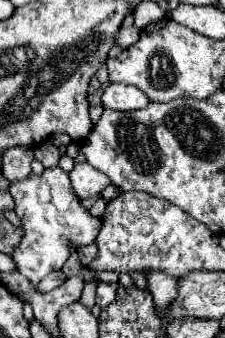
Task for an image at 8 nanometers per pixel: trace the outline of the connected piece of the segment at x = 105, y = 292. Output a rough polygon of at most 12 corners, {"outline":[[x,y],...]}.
{"outline":[[98,282],[96,304],[106,308],[116,298],[118,283]]}

